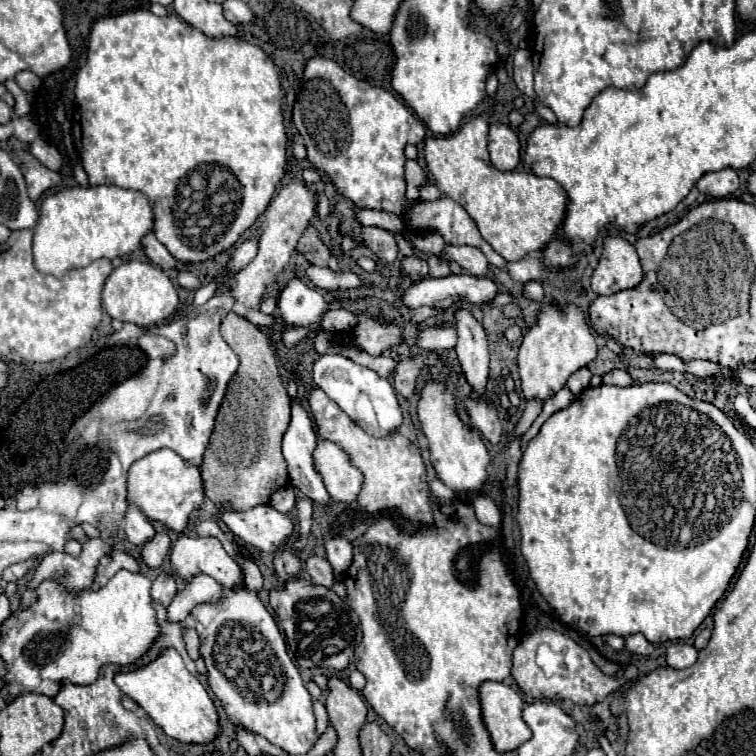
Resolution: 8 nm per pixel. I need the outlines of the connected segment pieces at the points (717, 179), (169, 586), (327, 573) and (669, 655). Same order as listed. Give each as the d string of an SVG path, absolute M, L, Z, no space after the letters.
M724 168L718 172L708 172L696 182L698 190L710 198L724 198L738 188L738 174L734 168Z
M160 574L154 582L152 582L152 600L160 602L162 606L170 606L172 598L176 596L178 592L178 586L176 586L176 580L174 576L166 576L166 574Z
M310 556L306 560L306 572L312 574L312 580L316 584L322 584L326 588L332 588L332 582L334 582L334 576L332 576L332 566L326 558L320 558L320 556Z
M674 642L666 650L666 662L670 668L688 668L696 662L696 656L698 656L696 648L686 642Z

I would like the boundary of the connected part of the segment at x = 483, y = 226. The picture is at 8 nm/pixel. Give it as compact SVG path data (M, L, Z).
M476 116L458 132L446 138L426 138L422 156L436 188L444 198L460 204L476 222L482 238L508 262L522 260L528 252L540 250L558 230L566 210L566 192L552 178L538 178L528 172L500 172L476 154L488 154L488 120Z

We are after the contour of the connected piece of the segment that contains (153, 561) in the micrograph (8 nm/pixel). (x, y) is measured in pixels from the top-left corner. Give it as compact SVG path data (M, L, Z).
M168 530L156 532L156 536L152 540L148 540L142 548L142 562L150 568L158 568L162 564L164 556L168 554L168 548L170 548Z

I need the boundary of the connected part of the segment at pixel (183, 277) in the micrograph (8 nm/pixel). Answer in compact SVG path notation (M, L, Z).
M180 272L180 274L178 274L178 280L180 280L180 286L182 286L182 288L192 290L192 292L196 292L198 288L202 288L200 278L198 278L196 274L192 274L192 272Z

